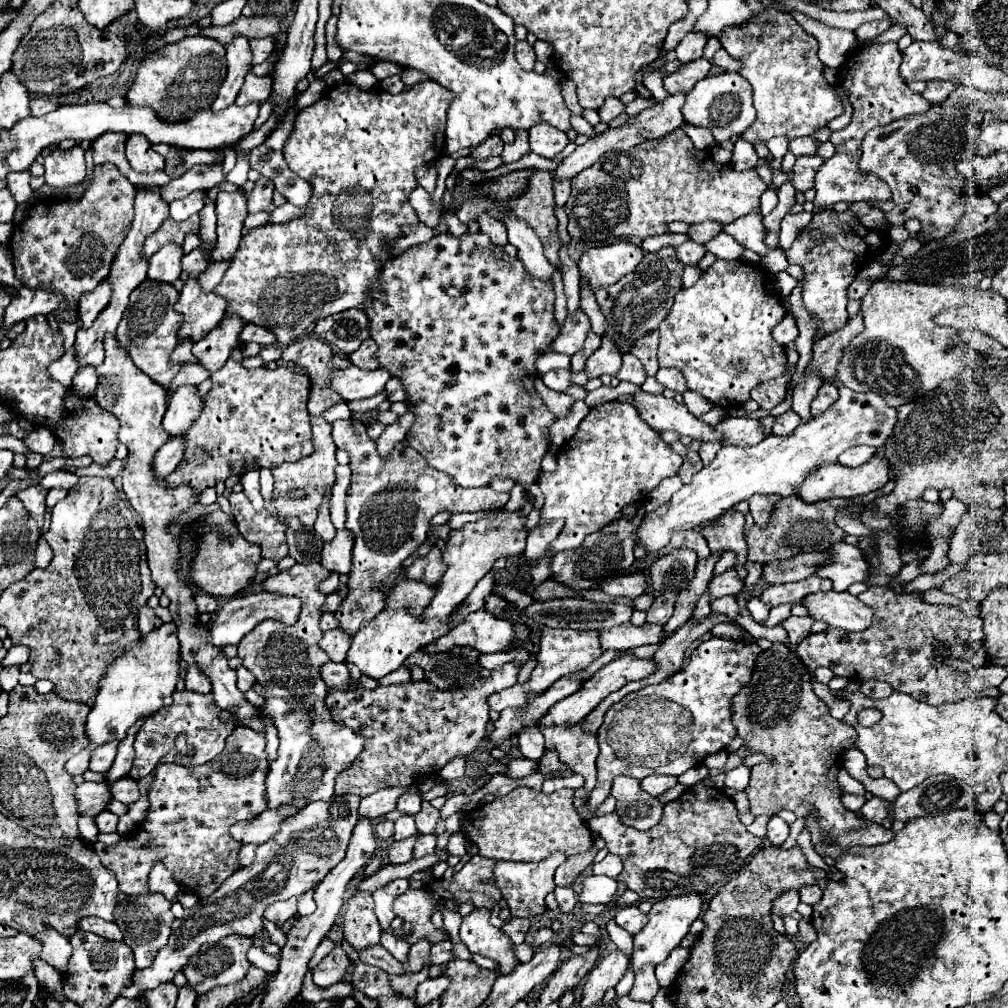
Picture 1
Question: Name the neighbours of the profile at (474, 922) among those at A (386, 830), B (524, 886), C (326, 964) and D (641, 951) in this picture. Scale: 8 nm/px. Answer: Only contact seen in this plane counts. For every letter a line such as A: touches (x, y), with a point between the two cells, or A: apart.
A: apart
B: apart
C: apart
D: apart

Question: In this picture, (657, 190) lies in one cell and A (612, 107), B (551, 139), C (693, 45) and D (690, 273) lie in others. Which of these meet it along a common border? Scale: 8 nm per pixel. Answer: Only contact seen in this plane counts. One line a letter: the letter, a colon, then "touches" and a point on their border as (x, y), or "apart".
A: apart
B: apart
C: apart
D: apart

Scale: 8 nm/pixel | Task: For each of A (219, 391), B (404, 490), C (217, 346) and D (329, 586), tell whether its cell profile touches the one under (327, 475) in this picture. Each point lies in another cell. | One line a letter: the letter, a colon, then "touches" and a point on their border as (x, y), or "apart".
A: touches (304, 456)
B: touches (332, 438)
C: apart
D: apart

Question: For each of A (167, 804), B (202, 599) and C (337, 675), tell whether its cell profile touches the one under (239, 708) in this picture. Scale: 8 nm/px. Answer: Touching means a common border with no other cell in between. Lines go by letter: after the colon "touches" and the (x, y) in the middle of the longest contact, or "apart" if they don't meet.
A: touches (253, 728)
B: touches (196, 604)
C: apart

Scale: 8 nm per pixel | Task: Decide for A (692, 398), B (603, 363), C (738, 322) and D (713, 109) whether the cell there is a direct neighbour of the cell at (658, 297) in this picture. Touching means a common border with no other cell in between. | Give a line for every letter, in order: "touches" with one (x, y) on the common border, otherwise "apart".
A: apart
B: touches (614, 343)
C: touches (669, 307)
D: apart

